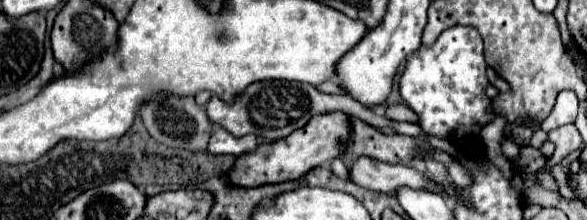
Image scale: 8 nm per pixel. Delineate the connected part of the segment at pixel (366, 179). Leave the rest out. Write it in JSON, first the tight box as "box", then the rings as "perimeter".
{"box":[349,157,441,193],"perimeter":[[[357,157],[353,161],[353,167],[349,169],[349,177],[353,183],[365,189],[381,191],[381,193],[395,193],[403,185],[413,189],[423,187],[441,193],[441,189],[431,181],[425,181],[425,177],[421,177],[421,171],[417,171],[415,167],[391,165],[371,157]]]}

